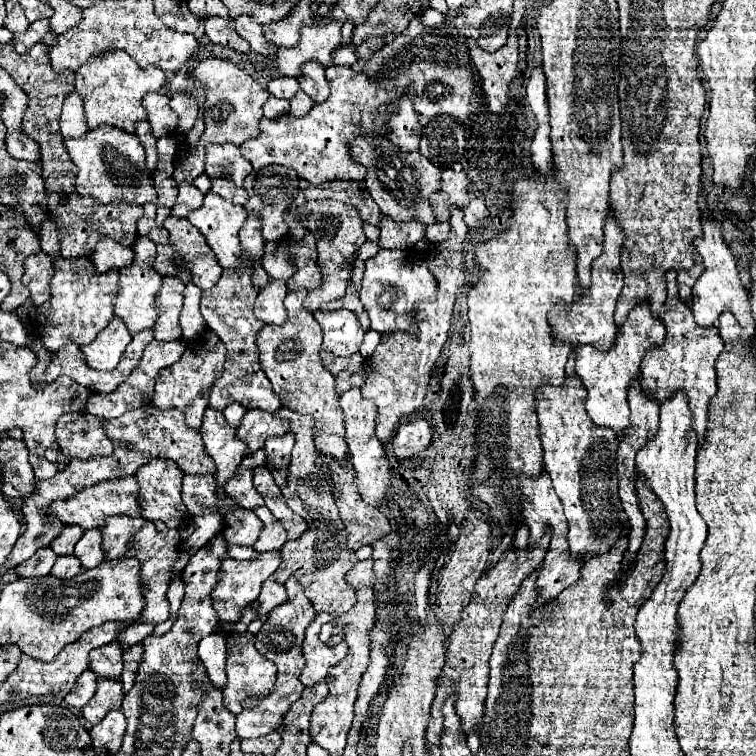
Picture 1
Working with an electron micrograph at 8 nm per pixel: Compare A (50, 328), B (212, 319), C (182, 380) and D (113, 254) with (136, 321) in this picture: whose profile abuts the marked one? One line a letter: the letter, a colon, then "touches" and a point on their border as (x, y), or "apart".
A: touches (116, 293)
B: apart
C: apart
D: touches (131, 260)

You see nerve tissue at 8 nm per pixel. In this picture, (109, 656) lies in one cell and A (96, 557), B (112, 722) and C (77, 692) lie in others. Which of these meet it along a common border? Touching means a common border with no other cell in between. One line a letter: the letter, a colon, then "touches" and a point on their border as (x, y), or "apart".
A: apart
B: apart
C: touches (94, 672)

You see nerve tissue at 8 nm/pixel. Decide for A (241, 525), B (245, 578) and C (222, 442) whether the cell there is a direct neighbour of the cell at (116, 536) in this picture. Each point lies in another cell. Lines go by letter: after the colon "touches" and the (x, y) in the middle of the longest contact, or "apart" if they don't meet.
A: apart
B: apart
C: apart

